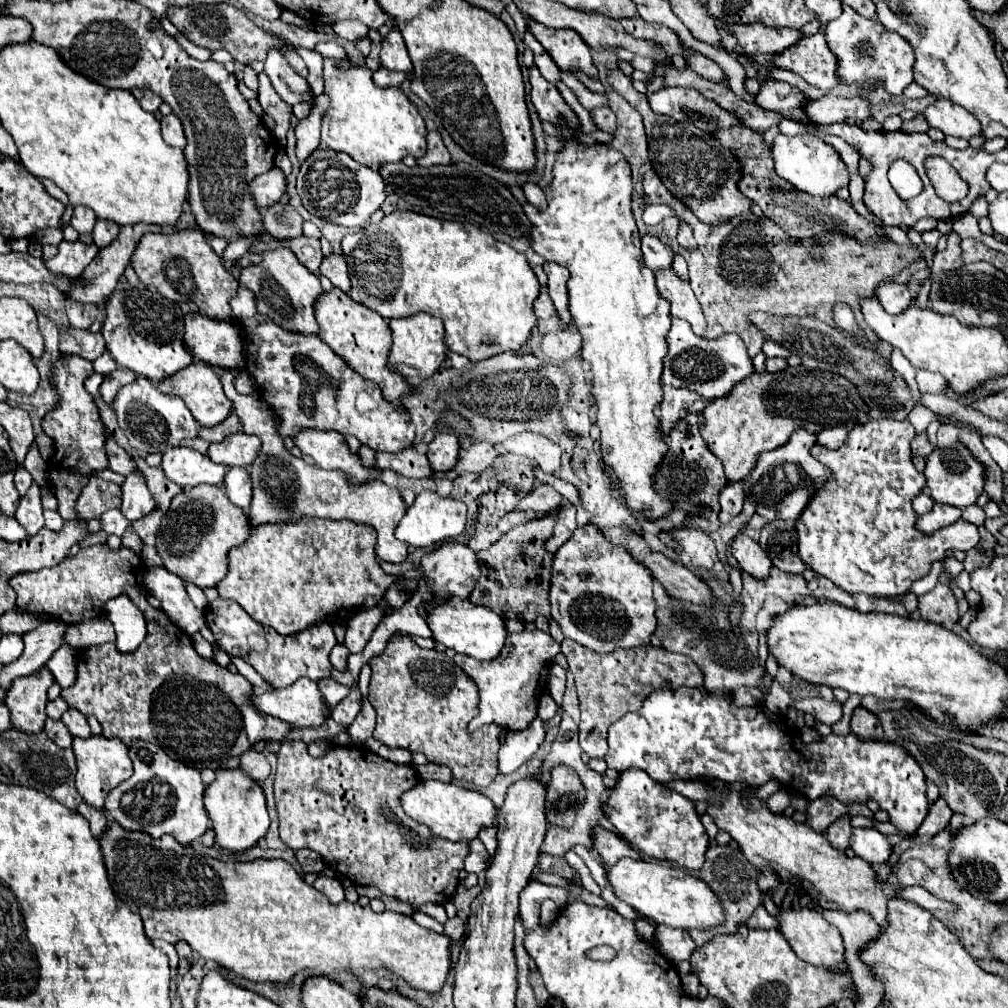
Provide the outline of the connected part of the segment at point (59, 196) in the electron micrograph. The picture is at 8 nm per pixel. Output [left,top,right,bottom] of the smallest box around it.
[40,178,68,204]

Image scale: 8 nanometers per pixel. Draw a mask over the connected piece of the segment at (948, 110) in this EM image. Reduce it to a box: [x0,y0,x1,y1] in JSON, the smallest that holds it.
[924,100,982,140]

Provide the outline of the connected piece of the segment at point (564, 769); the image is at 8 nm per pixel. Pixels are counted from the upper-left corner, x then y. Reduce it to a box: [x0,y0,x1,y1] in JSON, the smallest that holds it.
[546,764,586,828]

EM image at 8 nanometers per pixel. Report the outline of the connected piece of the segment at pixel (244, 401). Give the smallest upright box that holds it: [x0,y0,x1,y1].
[220,368,408,562]

